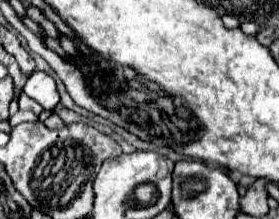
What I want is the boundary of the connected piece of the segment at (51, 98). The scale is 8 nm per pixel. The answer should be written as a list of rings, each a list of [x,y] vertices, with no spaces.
[[[35,70],[35,72],[27,78],[27,84],[25,84],[23,92],[25,92],[29,98],[33,98],[35,102],[39,102],[45,110],[53,110],[53,108],[59,104],[57,84],[55,84],[53,76],[47,74],[47,72]]]

